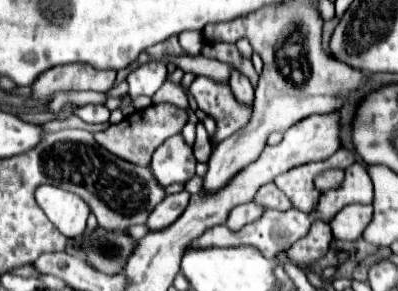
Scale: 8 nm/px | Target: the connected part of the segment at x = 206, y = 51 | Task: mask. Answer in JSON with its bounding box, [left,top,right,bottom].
[201,42,259,86]

